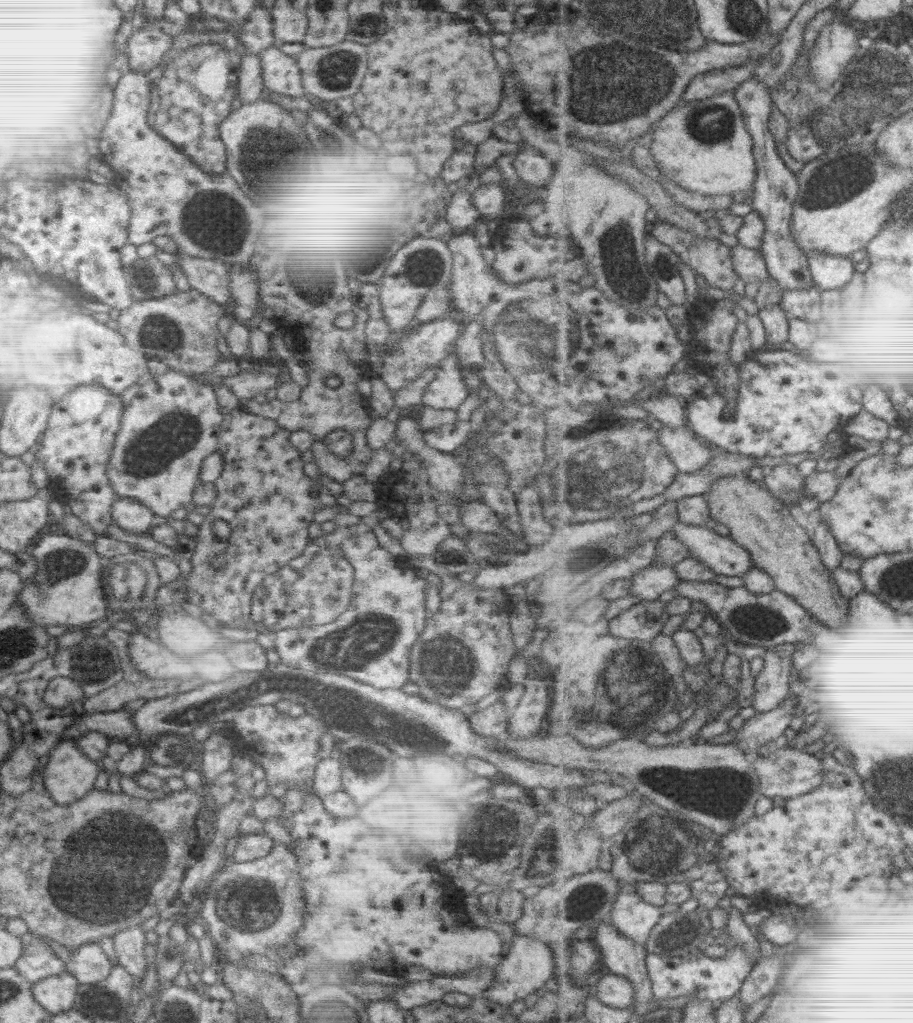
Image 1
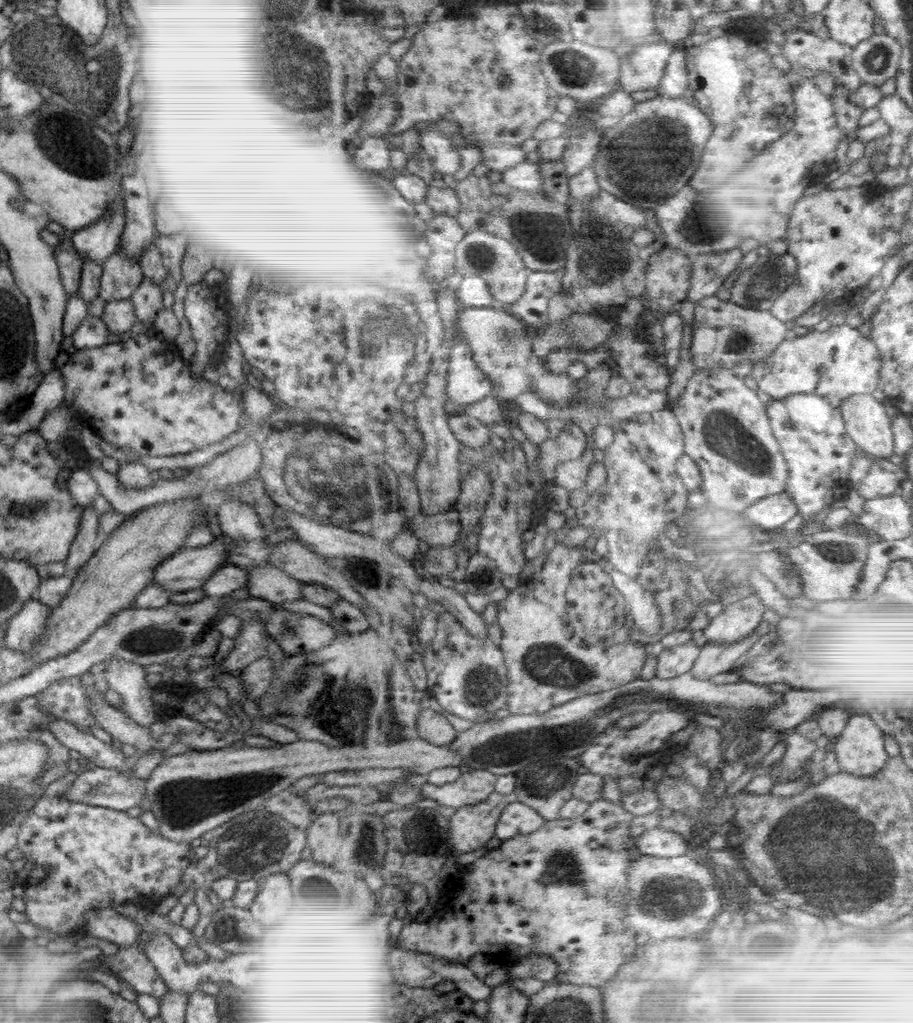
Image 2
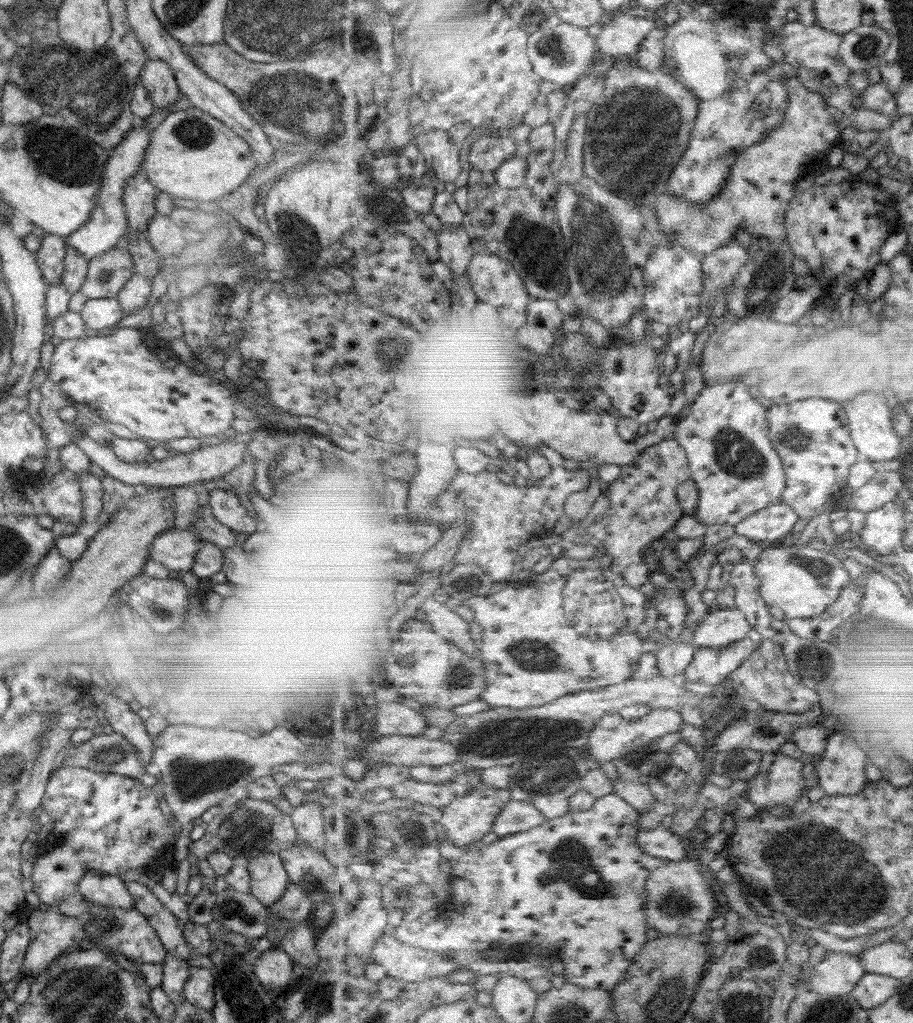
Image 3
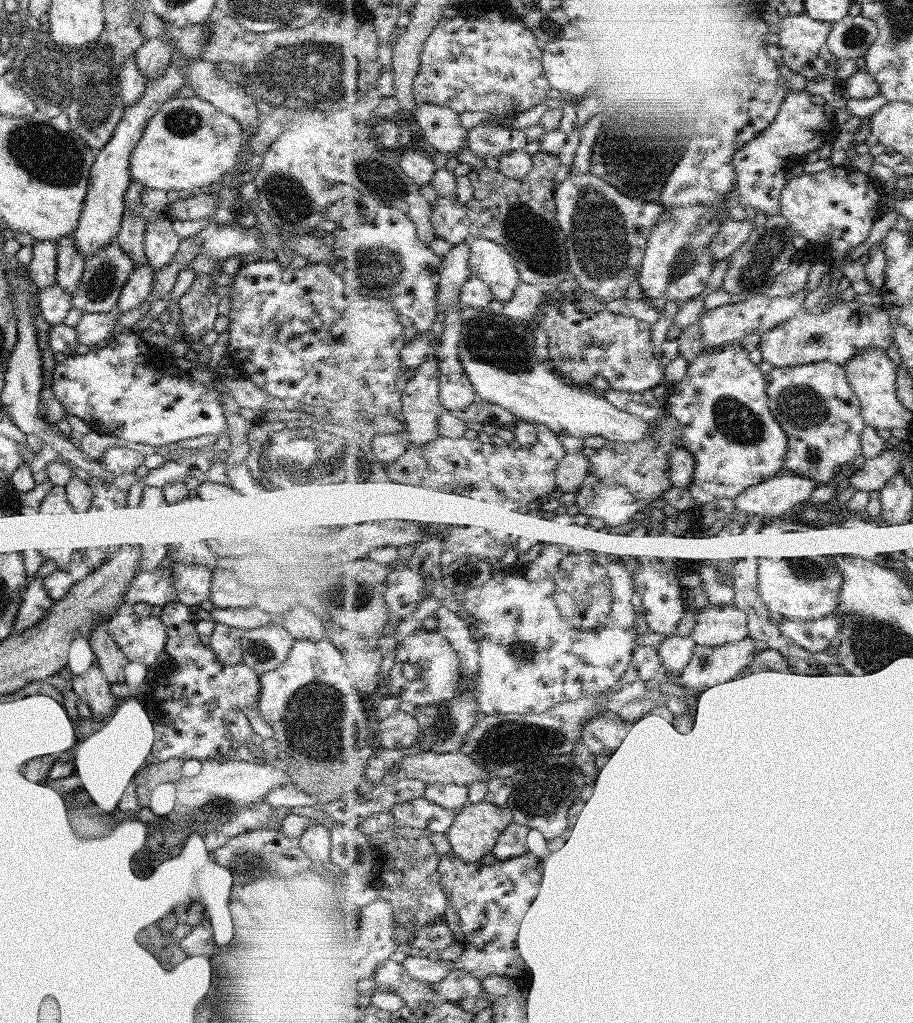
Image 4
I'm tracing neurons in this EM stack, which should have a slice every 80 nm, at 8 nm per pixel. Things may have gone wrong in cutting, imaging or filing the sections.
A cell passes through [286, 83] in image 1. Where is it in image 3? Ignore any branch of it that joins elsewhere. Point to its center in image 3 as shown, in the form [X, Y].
[622, 37]

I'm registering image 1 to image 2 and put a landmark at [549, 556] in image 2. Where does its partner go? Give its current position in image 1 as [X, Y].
[373, 538]

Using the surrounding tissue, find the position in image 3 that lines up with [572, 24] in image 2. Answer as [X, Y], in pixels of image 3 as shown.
[556, 5]

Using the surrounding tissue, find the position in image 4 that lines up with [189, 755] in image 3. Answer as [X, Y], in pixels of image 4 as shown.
[183, 789]

